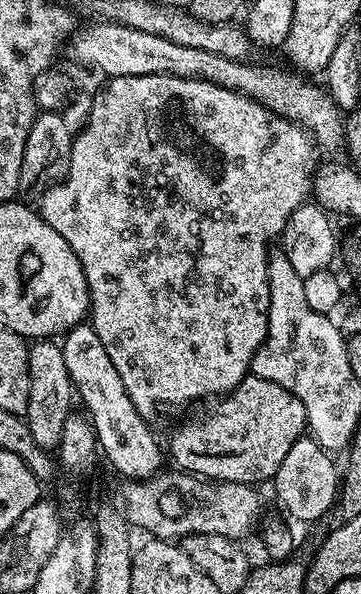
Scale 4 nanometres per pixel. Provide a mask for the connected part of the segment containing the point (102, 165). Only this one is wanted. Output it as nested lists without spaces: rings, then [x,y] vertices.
[[[131,75],[130,77],[118,77],[117,79],[109,78],[105,83],[108,84],[101,91],[99,89],[95,92],[93,107],[89,113],[89,120],[86,121],[84,127],[75,132],[67,175],[64,176],[62,181],[49,186],[41,194],[45,195],[40,199],[38,210],[42,218],[51,227],[58,229],[58,233],[62,233],[62,237],[66,237],[70,249],[74,249],[74,253],[82,265],[84,276],[88,282],[90,322],[94,333],[98,333],[98,337],[102,341],[102,345],[106,348],[106,353],[110,357],[110,361],[114,361],[114,369],[118,369],[118,377],[122,377],[122,385],[126,385],[126,393],[130,393],[130,401],[134,401],[134,409],[138,409],[138,413],[144,419],[151,420],[153,418],[152,414],[159,407],[184,407],[187,403],[196,403],[199,399],[210,398],[211,395],[223,397],[229,391],[235,389],[251,372],[254,353],[258,353],[258,349],[268,332],[268,314],[270,313],[270,281],[268,280],[270,246],[268,247],[268,242],[275,235],[276,238],[283,236],[284,226],[290,221],[294,209],[298,209],[312,195],[312,176],[315,174],[318,166],[318,158],[316,159],[317,148],[314,146],[312,136],[303,127],[297,125],[297,123],[291,123],[288,119],[283,119],[280,115],[275,115],[269,107],[264,107],[258,101],[254,101],[242,93],[231,91],[222,85],[211,83],[205,79],[187,79],[186,77],[174,77],[173,75]]]

